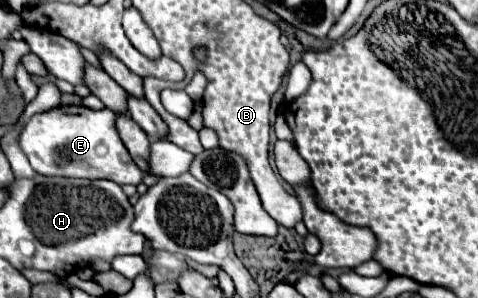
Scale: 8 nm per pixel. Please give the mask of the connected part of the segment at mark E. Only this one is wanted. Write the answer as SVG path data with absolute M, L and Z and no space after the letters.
M59 106L41 114L33 114L19 134L19 146L27 154L35 172L43 176L67 178L107 178L123 184L137 186L143 172L137 168L121 136L117 136L117 114L109 108L91 110L85 106Z

